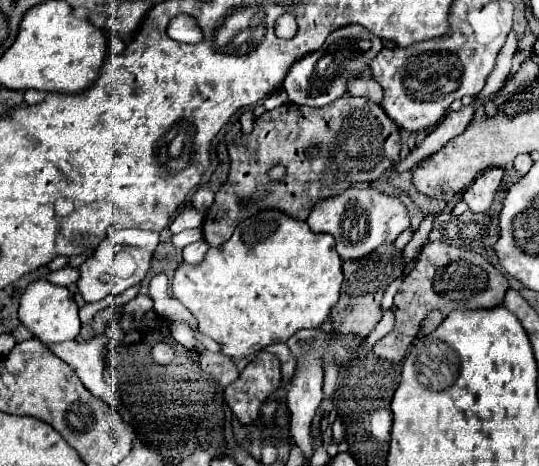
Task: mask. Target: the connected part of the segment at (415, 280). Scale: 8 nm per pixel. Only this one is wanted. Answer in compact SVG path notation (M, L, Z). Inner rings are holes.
M441 241L427 243L417 259L417 265L403 279L399 291L395 293L395 325L381 341L375 343L373 353L393 363L399 363L407 355L407 349L413 343L413 339L417 337L421 323L433 309L439 309L443 313L451 313L455 309L491 309L501 305L507 289L507 277L499 273L481 255Z

